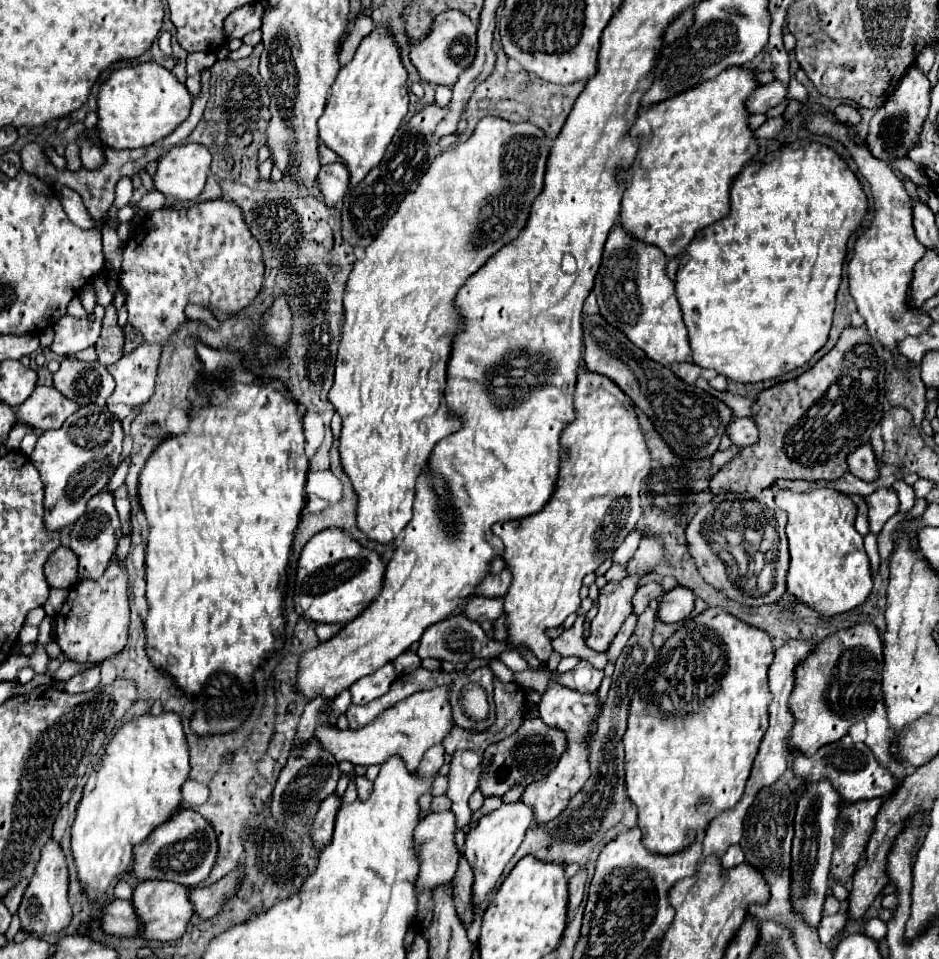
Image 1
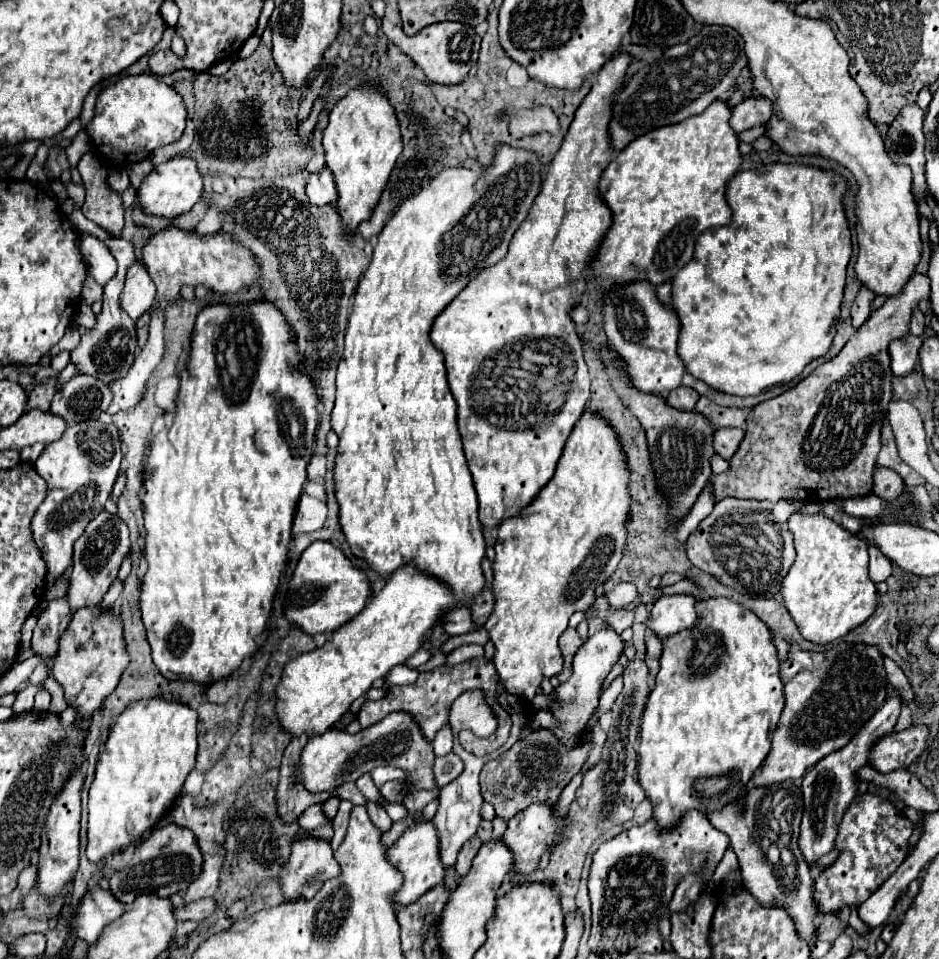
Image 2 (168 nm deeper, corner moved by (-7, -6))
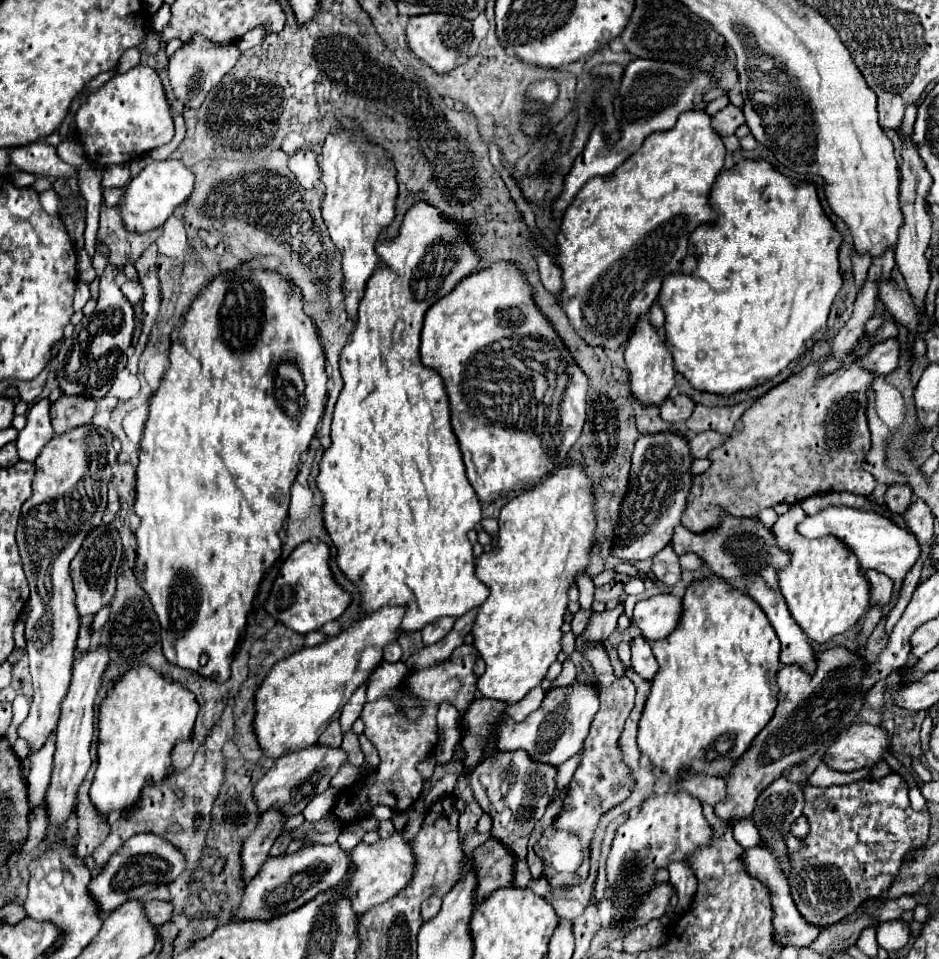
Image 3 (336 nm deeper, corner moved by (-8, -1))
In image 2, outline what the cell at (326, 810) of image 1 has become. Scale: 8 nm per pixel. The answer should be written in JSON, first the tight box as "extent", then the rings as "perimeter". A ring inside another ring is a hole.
{"extent":[281,836,339,900],"perimeter":[[[305,836],[293,842],[291,858],[281,872],[285,900],[313,898],[321,884],[339,874],[331,842],[317,836]]]}

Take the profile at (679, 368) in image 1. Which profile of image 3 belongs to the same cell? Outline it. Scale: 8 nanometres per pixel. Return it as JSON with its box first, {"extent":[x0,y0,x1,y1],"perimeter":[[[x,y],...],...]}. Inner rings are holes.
{"extent":[660,395,694,423],"perimeter":[[[672,395],[662,403],[660,417],[668,423],[680,423],[686,421],[692,415],[692,411],[694,411],[692,399],[688,399],[686,395]]]}

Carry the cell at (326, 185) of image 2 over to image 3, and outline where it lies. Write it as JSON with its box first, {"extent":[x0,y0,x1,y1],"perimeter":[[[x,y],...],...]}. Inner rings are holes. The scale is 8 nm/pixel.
{"extent":[288,147,320,189],"perimeter":[[[304,147],[304,149],[296,151],[294,155],[290,155],[288,157],[288,167],[296,175],[298,183],[304,189],[312,189],[320,181],[320,167],[316,163],[316,155],[308,147]]]}

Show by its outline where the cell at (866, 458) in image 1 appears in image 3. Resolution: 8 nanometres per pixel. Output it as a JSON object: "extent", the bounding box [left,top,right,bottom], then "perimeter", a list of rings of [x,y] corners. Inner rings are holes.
{"extent":[886,485,912,515],"perimeter":[[[892,485],[888,491],[886,491],[886,507],[896,513],[896,515],[902,515],[912,503],[912,491],[908,485]]]}

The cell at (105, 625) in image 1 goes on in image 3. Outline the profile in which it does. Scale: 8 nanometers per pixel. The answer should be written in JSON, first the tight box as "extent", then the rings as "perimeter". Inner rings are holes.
{"extent":[46,647,108,825],"perimeter":[[[96,647],[88,653],[76,655],[74,669],[72,669],[72,683],[66,699],[62,701],[62,717],[56,731],[56,755],[54,755],[54,769],[52,779],[46,791],[48,803],[48,817],[50,821],[62,825],[76,805],[76,791],[84,781],[90,769],[90,741],[92,741],[92,727],[94,727],[94,699],[98,695],[102,673],[108,667],[108,651],[104,647]]]}

